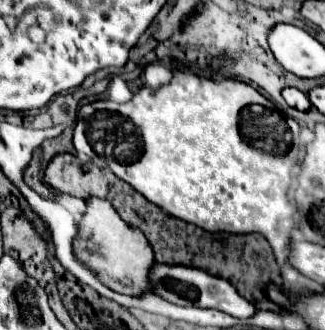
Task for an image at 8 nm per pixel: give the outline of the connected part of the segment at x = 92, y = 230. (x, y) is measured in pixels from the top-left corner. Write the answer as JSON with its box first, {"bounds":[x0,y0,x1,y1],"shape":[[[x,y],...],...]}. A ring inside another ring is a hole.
{"bounds":[74,199,154,295],"shape":[[[88,199],[86,213],[80,225],[80,239],[88,245],[88,251],[74,251],[82,263],[98,273],[102,283],[116,293],[144,295],[150,287],[150,267],[154,265],[154,251],[138,227],[128,225],[116,213],[116,209],[104,199]]]}

